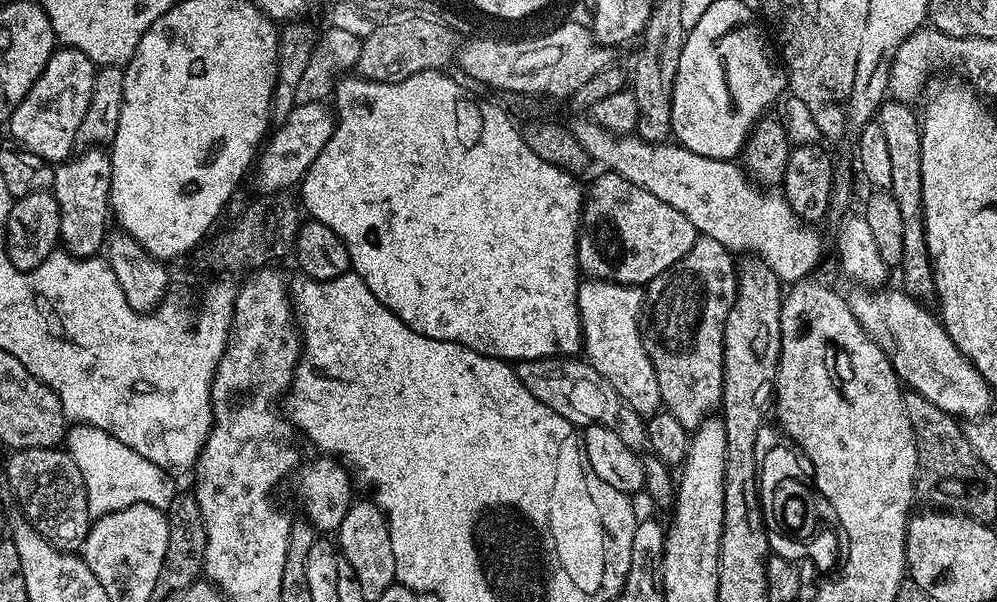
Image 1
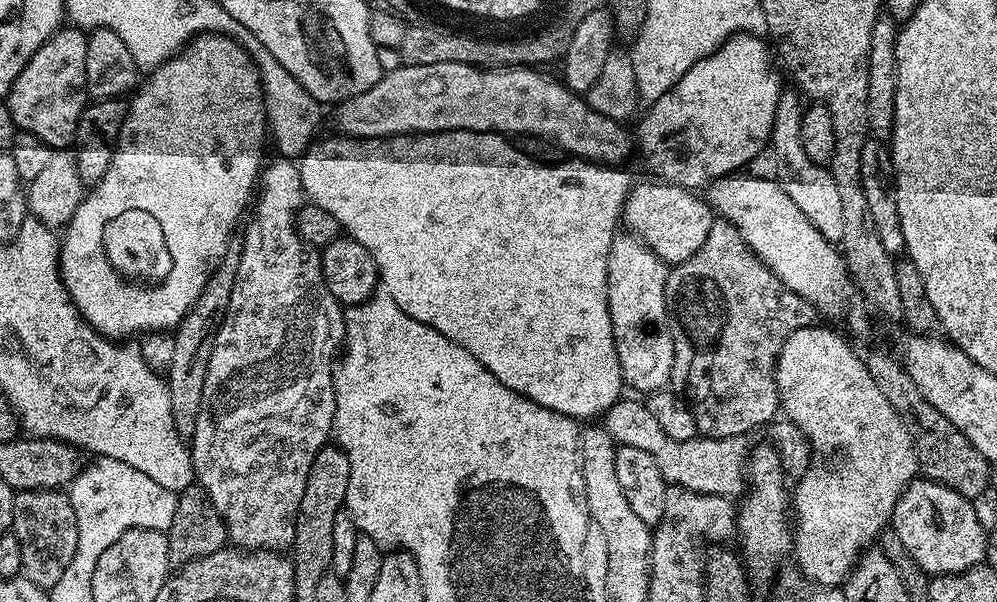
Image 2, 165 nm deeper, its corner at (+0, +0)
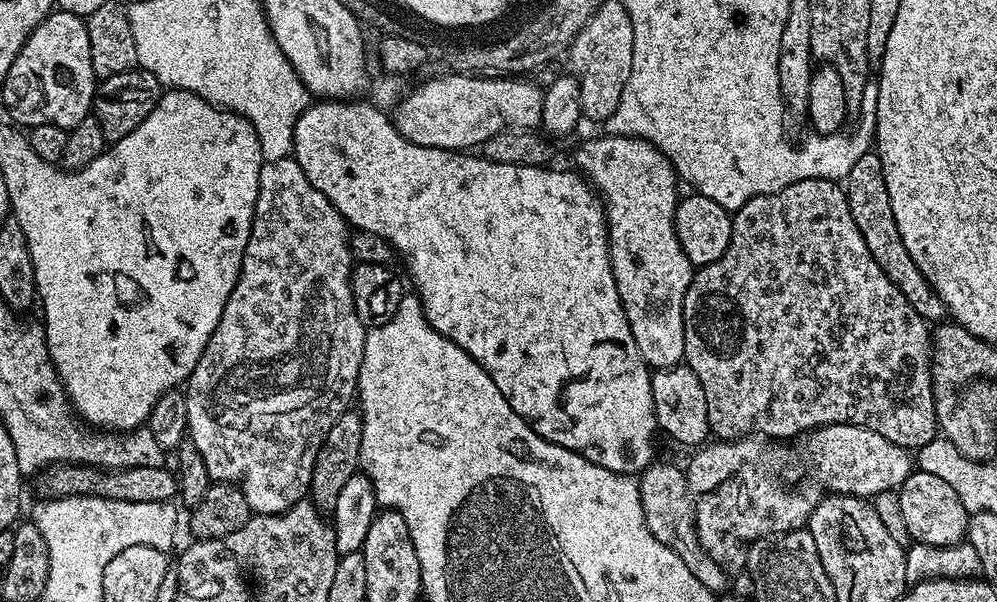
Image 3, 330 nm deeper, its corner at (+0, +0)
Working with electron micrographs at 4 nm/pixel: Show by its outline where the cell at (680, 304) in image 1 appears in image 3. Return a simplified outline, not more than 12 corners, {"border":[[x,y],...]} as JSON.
{"border":[[835,180],[684,299],[720,440],[938,436],[929,325]]}

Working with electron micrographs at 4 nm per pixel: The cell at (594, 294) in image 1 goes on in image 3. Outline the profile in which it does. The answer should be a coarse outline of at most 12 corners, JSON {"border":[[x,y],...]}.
{"border":[[600,134],[575,167],[602,197],[612,273],[649,369],[684,358],[694,271],[676,169]]}

